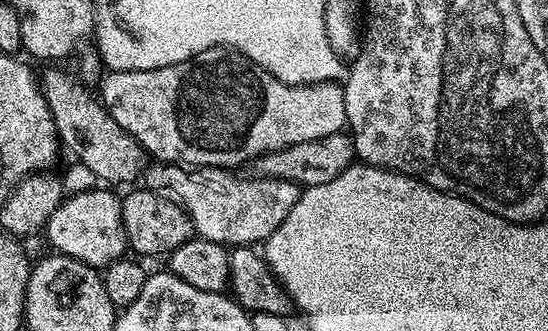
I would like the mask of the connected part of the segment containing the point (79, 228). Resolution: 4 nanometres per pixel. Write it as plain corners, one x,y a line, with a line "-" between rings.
97,186
84,193
67,195
60,207
48,218
44,237
55,253
71,256
93,268
105,269
106,265
127,255
126,231
122,221
122,201
119,193
106,186

